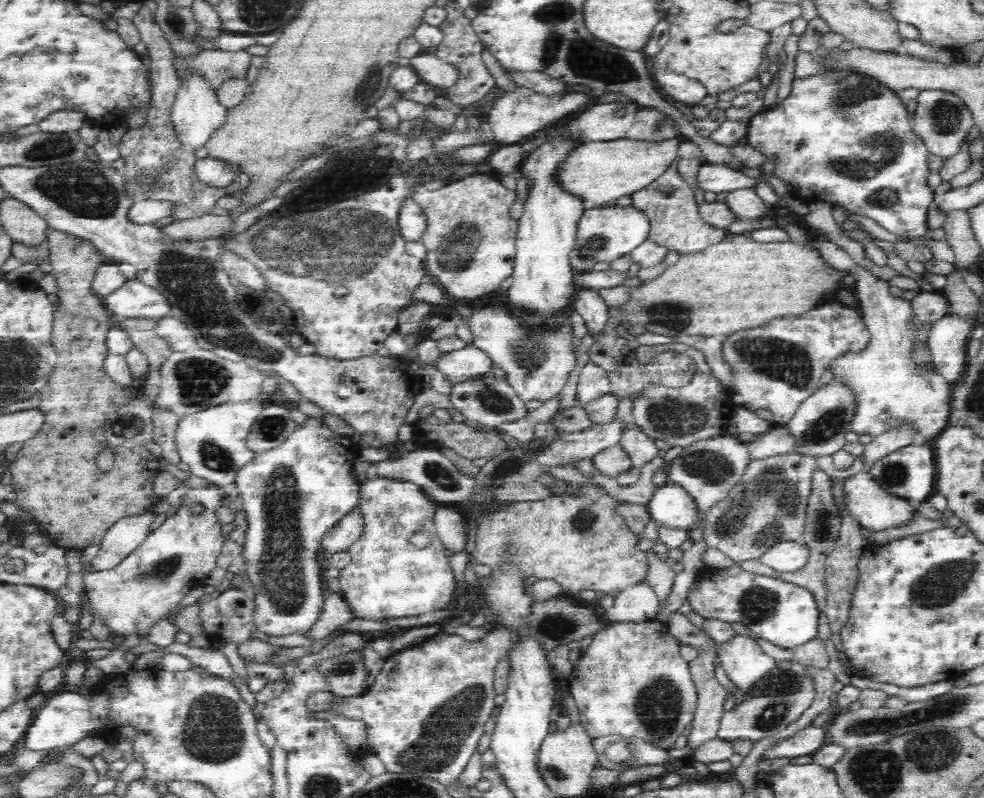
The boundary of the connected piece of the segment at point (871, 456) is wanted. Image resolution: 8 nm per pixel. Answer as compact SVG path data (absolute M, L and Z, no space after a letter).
M900 425L899 427L886 429L882 434L873 438L870 443L865 444L862 456L864 456L866 470L869 473L870 468L872 468L878 460L885 458L888 454L892 454L915 441L916 436L912 425Z

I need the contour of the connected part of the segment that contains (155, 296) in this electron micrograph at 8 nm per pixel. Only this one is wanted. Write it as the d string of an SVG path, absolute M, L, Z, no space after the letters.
M138 277L126 282L104 298L106 310L113 319L163 319L170 314L171 306L158 289L146 286Z

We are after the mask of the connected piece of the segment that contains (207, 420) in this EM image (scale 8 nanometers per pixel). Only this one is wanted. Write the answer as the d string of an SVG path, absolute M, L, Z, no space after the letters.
M263 397L246 402L225 402L180 419L175 445L181 461L190 467L190 473L220 488L233 487L238 470L255 458L255 453L247 445L247 436L268 403Z

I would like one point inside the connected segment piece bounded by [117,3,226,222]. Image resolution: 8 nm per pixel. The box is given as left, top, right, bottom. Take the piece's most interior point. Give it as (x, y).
(153, 149)

